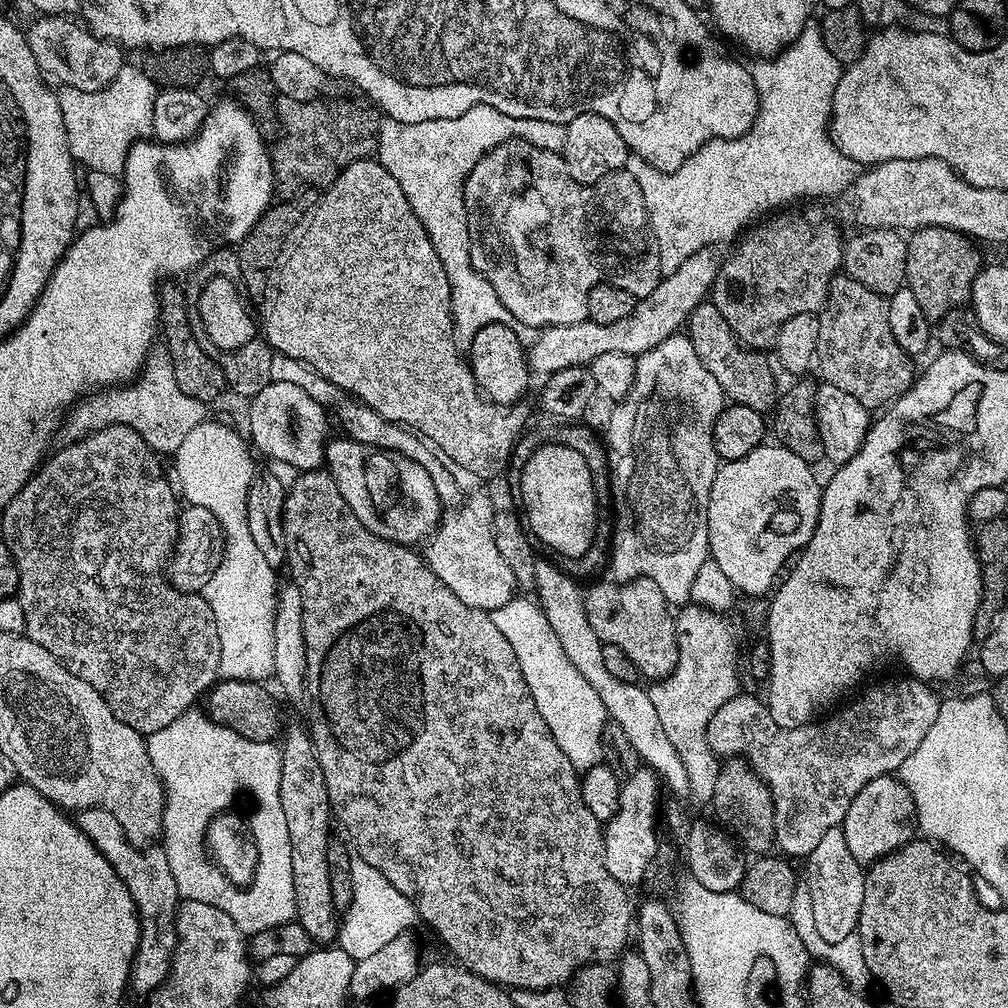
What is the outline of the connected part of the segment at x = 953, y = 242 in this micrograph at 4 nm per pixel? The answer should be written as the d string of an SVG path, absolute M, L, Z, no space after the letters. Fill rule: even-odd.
M918 228L907 241L906 286L914 290L914 299L922 306L922 314L926 314L928 320L938 322L950 314L950 310L967 305L972 283L982 269L977 245L952 228Z

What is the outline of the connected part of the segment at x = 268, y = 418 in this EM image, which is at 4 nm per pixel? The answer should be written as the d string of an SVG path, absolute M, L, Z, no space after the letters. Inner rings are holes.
M272 382L262 386L262 390L251 397L249 404L252 405L248 408L247 435L250 440L252 435L251 443L257 453L265 452L270 459L289 464L300 472L310 472L321 467L324 446L330 436L325 405L314 402L306 390L290 382Z

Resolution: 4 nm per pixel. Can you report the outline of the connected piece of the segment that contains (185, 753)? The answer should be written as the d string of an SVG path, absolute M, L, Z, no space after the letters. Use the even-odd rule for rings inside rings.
M189 710L183 712L180 717L166 730L158 730L153 736L147 737L146 743L148 753L154 762L154 770L159 774L160 780L164 784L164 831L162 833L162 847L166 854L166 862L170 862L170 874L174 874L174 886L178 886L178 894L184 900L193 900L194 902L206 902L206 906L214 906L222 910L222 914L230 914L234 922L240 927L240 931L245 934L270 930L270 926L282 926L282 922L293 919L296 915L296 903L294 902L294 888L290 873L290 838L286 834L286 814L282 814L282 802L280 801L280 779L282 778L282 762L280 761L280 750L275 743L258 742L257 740L247 740L242 738L232 728L223 728L221 724L214 723L203 711ZM239 800L245 800L248 803L249 812L246 813L247 827L250 829L250 839L257 848L257 872L250 885L241 890L239 887L231 884L230 881L220 872L213 863L208 850L205 847L205 836L207 834L208 821L215 818L216 815L227 812Z

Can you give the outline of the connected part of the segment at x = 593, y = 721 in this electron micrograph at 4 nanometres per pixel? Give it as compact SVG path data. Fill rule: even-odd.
M514 598L506 602L506 606L498 606L498 610L491 612L491 618L494 626L510 642L510 646L516 655L518 666L526 678L526 686L530 686L530 694L534 694L534 702L538 706L538 714L550 726L550 734L554 734L554 742L562 746L562 754L570 758L570 762L577 768L593 768L595 764L601 763L603 750L603 732L604 726L609 722L606 706L602 706L602 698L594 694L594 686L574 670L570 658L566 658L566 650L562 650L562 642L558 642L558 634L550 630L550 622L546 622L546 614L541 610L539 603L535 599L520 600Z

